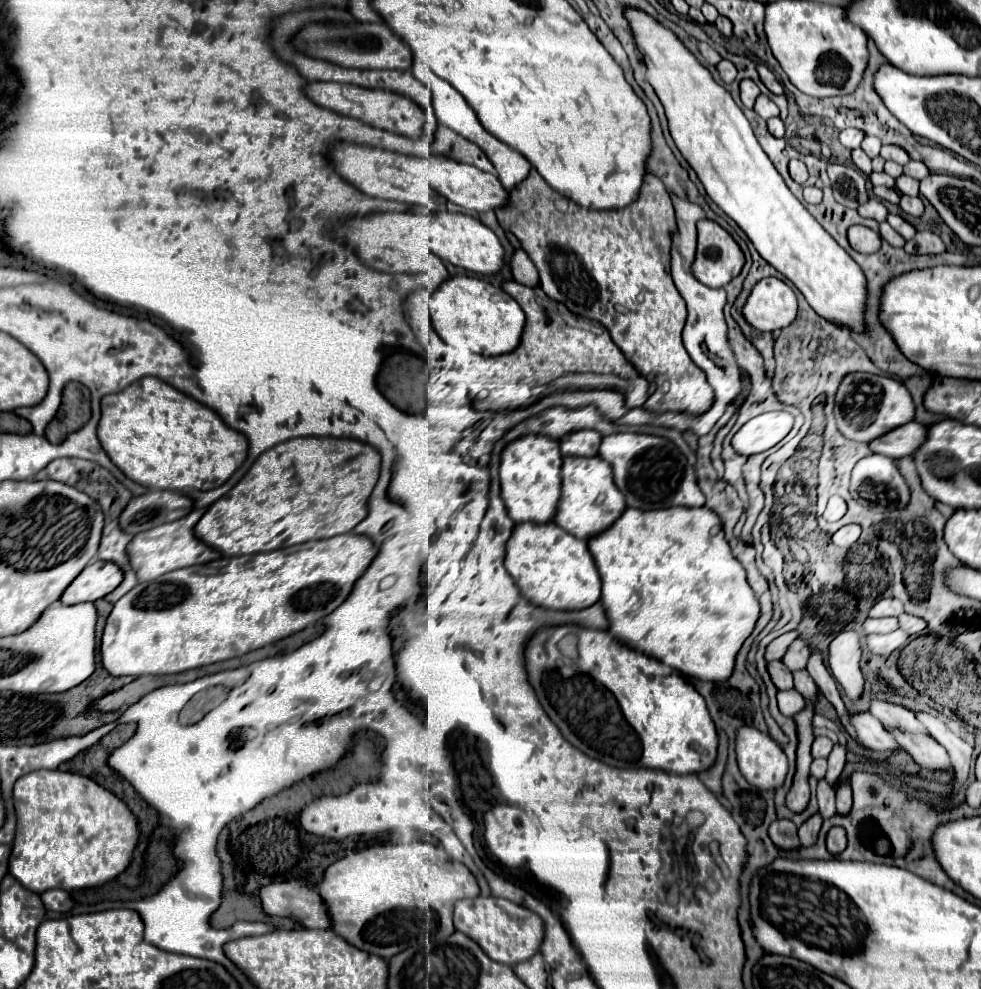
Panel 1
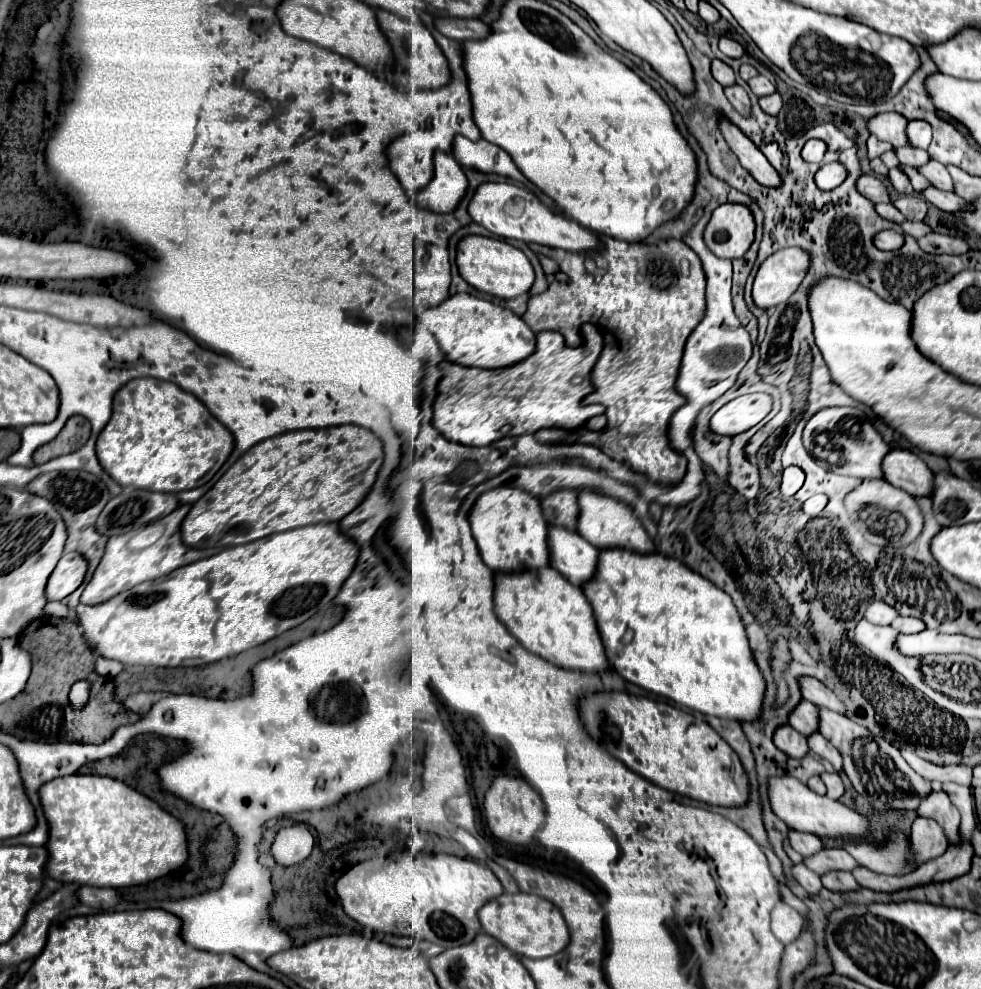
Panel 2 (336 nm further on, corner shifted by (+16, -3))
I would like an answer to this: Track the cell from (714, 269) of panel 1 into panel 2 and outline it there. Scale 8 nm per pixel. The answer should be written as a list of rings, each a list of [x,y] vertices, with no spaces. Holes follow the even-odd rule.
[[[726,202],[712,212],[704,240],[716,256],[732,260],[746,254],[754,242],[754,228],[754,216],[748,206]]]

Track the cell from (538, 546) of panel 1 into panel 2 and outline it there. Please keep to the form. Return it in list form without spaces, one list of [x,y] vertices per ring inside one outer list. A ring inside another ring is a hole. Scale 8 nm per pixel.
[[[540,568],[536,572],[496,574],[494,588],[494,612],[508,632],[536,656],[548,660],[564,670],[580,672],[612,672],[606,650],[596,628],[592,606],[584,592],[570,584],[554,568]]]

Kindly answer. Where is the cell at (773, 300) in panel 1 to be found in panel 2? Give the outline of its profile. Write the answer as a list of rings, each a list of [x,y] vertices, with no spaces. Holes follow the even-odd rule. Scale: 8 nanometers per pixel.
[[[800,246],[780,248],[778,252],[770,254],[754,278],[752,298],[756,306],[766,310],[770,306],[788,302],[804,280],[810,262],[812,256],[808,256],[808,252],[804,252]]]

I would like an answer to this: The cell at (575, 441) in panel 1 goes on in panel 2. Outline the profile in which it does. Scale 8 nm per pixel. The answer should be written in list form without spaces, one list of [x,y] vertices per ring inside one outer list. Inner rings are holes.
[[[558,490],[542,500],[542,510],[548,524],[566,526],[568,530],[576,532],[578,520],[578,496],[572,490]]]

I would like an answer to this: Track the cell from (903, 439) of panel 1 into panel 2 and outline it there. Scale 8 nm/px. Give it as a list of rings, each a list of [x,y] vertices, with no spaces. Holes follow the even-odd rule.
[[[894,448],[884,458],[884,480],[910,496],[930,496],[934,472],[910,450]]]

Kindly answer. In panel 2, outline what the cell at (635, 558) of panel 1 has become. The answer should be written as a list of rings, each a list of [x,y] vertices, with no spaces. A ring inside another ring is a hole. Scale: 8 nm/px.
[[[628,550],[600,552],[596,576],[582,590],[594,608],[608,660],[624,680],[702,714],[736,722],[760,720],[766,692],[764,674],[754,660],[742,618],[724,590],[674,558],[662,554],[640,556]]]

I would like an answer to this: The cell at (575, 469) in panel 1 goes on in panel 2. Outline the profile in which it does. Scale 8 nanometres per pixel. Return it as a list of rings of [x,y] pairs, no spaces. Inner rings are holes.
[[[550,526],[548,546],[552,568],[566,576],[568,582],[582,586],[596,574],[600,552],[598,548],[588,544],[578,532]]]

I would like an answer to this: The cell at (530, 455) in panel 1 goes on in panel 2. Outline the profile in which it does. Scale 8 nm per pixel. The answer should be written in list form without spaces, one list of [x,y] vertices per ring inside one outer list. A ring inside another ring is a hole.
[[[496,488],[482,494],[470,512],[470,526],[472,526],[472,536],[478,544],[480,556],[492,572],[526,572],[526,570],[540,570],[550,566],[548,564],[548,522],[540,510],[540,502],[528,492],[518,488]]]

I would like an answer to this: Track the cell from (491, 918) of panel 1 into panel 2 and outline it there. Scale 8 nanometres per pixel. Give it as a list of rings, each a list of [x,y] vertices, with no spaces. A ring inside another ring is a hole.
[[[502,894],[494,900],[490,900],[480,912],[478,918],[482,922],[482,930],[496,940],[500,940],[506,948],[510,948],[518,956],[528,958],[548,958],[552,954],[558,954],[566,948],[570,936],[568,926],[564,922],[564,916],[558,906],[554,906],[550,900],[536,896],[536,894]]]

